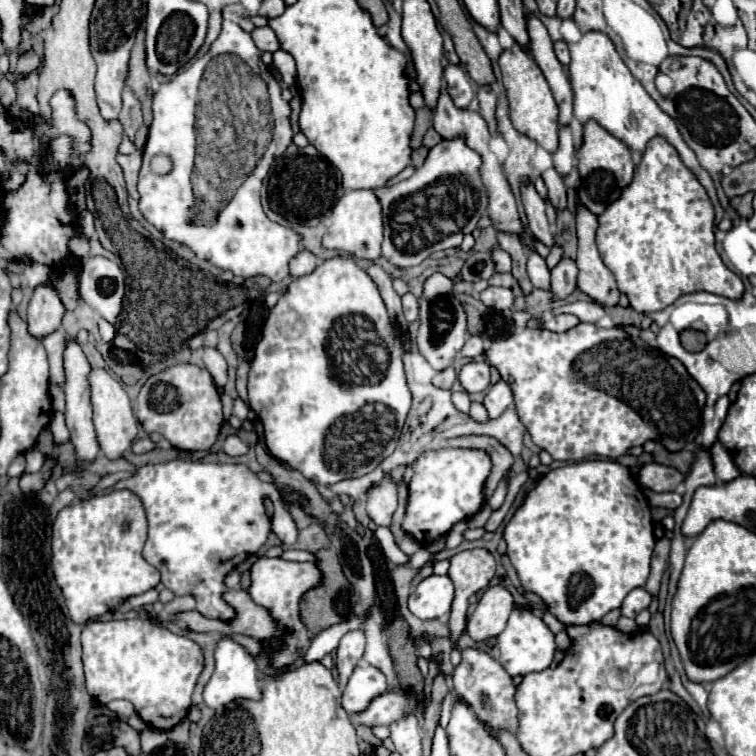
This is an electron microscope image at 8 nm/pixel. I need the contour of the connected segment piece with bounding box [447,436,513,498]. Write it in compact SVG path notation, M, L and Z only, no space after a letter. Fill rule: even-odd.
M459 436L459 438L451 438L447 440L447 444L455 446L455 448L483 448L489 452L491 460L493 460L493 470L491 476L487 480L485 486L485 496L489 498L493 494L493 490L497 488L497 482L509 472L509 468L513 466L513 456L511 452L495 438L491 436Z

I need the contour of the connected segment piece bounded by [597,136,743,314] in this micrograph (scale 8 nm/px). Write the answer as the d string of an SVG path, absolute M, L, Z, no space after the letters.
M655 136L647 144L641 164L635 168L633 182L629 184L629 188L625 188L621 200L615 200L599 216L599 228L597 228L597 248L601 260L613 272L619 292L629 296L631 308L643 314L657 312L673 304L679 296L701 292L701 290L731 300L741 298L743 294L741 278L723 264L721 256L715 250L713 220L715 220L715 212L705 188L701 188L693 172L685 168L677 150L665 138Z

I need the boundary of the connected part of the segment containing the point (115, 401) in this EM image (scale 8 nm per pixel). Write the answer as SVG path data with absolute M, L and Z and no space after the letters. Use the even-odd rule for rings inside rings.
M91 368L89 372L89 388L91 388L91 406L93 406L93 424L95 424L95 434L101 452L115 460L121 458L125 450L131 448L131 442L137 436L137 418L131 410L131 402L123 386L103 368Z

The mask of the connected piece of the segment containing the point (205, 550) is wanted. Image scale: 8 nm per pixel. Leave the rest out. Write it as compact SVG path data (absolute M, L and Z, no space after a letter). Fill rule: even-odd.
M187 460L145 464L137 468L129 478L119 480L113 488L127 488L141 498L149 520L143 558L161 572L161 582L165 584L165 588L169 588L175 596L193 596L197 604L195 610L207 618L217 618L223 622L231 622L235 618L235 610L223 600L223 594L227 592L223 580L233 568L237 568L237 564L247 560L247 556L255 554L267 542L269 532L275 532L283 544L293 544L297 540L297 526L283 506L277 488L273 488L273 484L261 482L245 464ZM265 498L273 502L273 518L265 514Z

